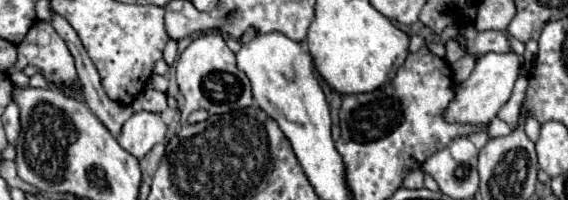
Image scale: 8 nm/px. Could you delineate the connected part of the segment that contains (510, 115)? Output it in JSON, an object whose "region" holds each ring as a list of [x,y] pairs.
{"region":[[[519,77],[517,83],[515,83],[515,89],[513,89],[511,99],[501,107],[497,114],[499,119],[512,125],[513,129],[518,125],[521,103],[525,99],[525,91],[527,91],[527,79],[525,77]]]}

